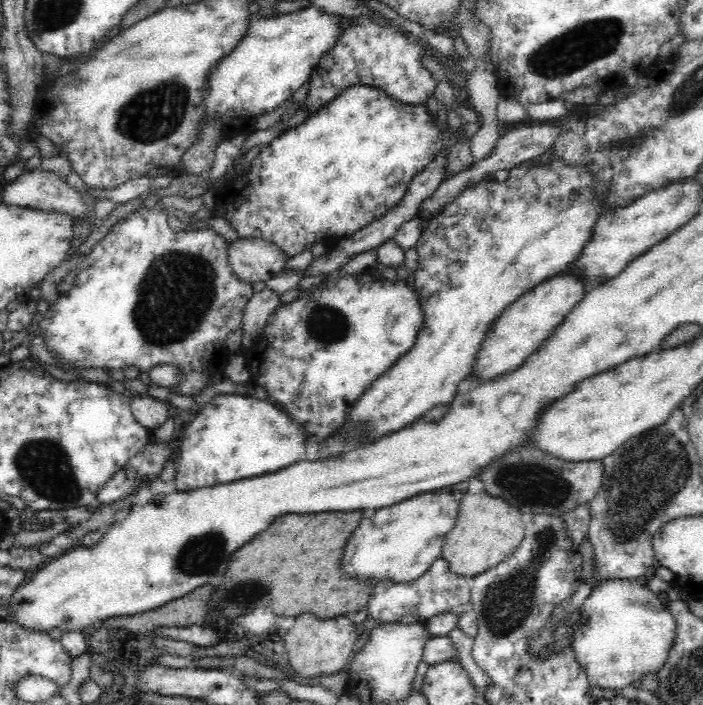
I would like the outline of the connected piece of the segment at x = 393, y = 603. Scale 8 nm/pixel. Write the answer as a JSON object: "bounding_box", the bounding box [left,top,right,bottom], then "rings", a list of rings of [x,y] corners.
{"bounding_box":[366,558,477,638],"rings":[[[438,558],[430,564],[426,573],[410,583],[381,581],[376,587],[366,606],[367,613],[382,624],[401,622],[405,616],[414,616],[420,623],[438,616],[442,612],[453,612],[459,618],[458,627],[470,638],[477,634],[477,614],[471,604],[472,588],[470,581],[450,571],[448,562]]]}

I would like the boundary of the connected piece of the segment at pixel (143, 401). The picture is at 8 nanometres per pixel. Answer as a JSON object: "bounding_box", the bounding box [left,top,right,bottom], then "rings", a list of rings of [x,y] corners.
{"bounding_box":[130,393,172,430],"rings":[[[134,393],[130,400],[134,418],[146,429],[153,430],[172,416],[169,413],[172,406],[167,401],[150,396],[150,393],[147,396]]]}

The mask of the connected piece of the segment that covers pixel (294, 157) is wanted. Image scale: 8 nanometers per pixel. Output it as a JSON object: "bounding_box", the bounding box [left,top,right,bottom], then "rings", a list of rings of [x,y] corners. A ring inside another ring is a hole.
{"bounding_box":[216,85,480,257],"rings":[[[362,85],[351,86],[337,98],[334,98],[328,106],[323,107],[322,110],[318,110],[314,114],[310,114],[303,123],[284,131],[267,144],[266,148],[260,152],[260,156],[252,162],[252,168],[246,174],[240,174],[227,181],[230,188],[226,188],[224,192],[220,192],[220,189],[216,191],[216,210],[218,210],[218,214],[222,214],[222,218],[226,218],[230,222],[230,226],[238,232],[240,239],[258,238],[272,242],[287,256],[293,257],[295,254],[302,252],[304,248],[311,248],[314,242],[320,242],[324,246],[327,245],[332,250],[333,244],[336,245],[341,239],[347,238],[367,224],[382,218],[391,208],[400,204],[414,176],[424,172],[424,168],[437,157],[438,153],[446,150],[449,152],[460,139],[470,140],[480,127],[479,123],[466,123],[466,121],[463,121],[458,130],[449,130],[447,126],[440,128],[436,124],[436,118],[436,115],[434,116],[434,114],[427,111],[426,104],[404,104],[402,101],[390,97],[382,89]],[[242,202],[248,204],[248,214],[242,214]]]}

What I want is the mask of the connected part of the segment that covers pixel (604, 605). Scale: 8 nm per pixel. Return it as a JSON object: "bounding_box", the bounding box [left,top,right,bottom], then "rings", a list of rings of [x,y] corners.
{"bounding_box":[572,578,676,689],"rings":[[[616,578],[598,582],[598,587],[591,590],[591,594],[578,609],[584,619],[575,623],[572,643],[576,661],[586,671],[590,686],[621,689],[638,680],[646,672],[656,673],[656,670],[665,664],[673,644],[676,621],[667,609],[666,602],[660,600],[660,593],[653,594],[646,588],[644,579]]]}

